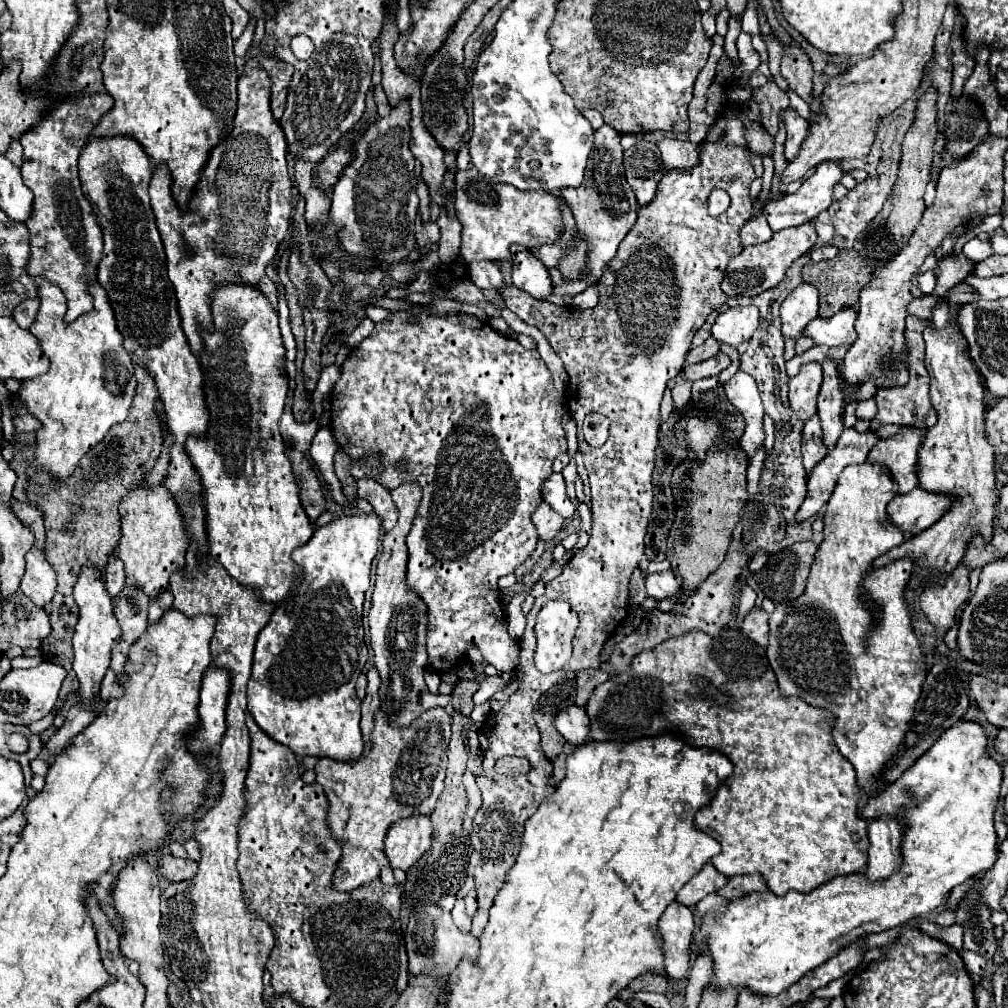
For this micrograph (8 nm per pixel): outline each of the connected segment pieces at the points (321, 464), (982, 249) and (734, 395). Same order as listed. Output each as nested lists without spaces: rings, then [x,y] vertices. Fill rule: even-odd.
[[[321,427],[313,439],[313,445],[309,449],[311,453],[311,459],[317,463],[323,479],[327,481],[327,485],[331,487],[331,495],[337,503],[341,505],[347,505],[347,499],[341,491],[341,483],[339,479],[335,477],[335,471],[333,471],[333,455],[337,451],[337,441],[333,439],[333,433],[327,429],[327,427]]]
[[[978,238],[971,239],[963,245],[963,253],[967,259],[979,263],[983,259],[987,259],[989,255],[993,255],[989,241],[983,241]]]
[[[739,369],[723,387],[725,387],[727,399],[745,417],[747,427],[745,427],[745,433],[741,437],[741,445],[743,445],[750,462],[755,449],[759,445],[763,445],[763,441],[765,441],[765,435],[763,435],[763,415],[765,415],[765,411],[763,411],[763,405],[761,405],[757,385],[745,371]]]

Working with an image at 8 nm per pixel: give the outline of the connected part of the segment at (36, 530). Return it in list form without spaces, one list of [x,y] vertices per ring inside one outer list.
[[[11,499],[11,509],[17,515],[17,519],[35,535],[35,545],[45,547],[45,527],[43,527],[43,515],[37,507],[29,503],[21,503],[17,499]]]

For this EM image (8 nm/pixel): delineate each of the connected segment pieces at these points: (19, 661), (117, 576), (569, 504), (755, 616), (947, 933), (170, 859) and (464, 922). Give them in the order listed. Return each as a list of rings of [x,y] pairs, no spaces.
[[[19,655],[15,659],[11,659],[11,667],[13,669],[29,669],[29,667],[37,667],[43,661],[43,657],[25,657]]]
[[[115,555],[109,557],[109,565],[105,569],[105,585],[111,599],[117,601],[117,595],[121,593],[121,587],[125,585],[125,573],[123,573],[123,563]]]
[[[553,473],[545,483],[543,483],[543,499],[557,511],[561,513],[565,519],[573,517],[575,513],[575,503],[567,497],[565,493],[565,481],[561,473]]]
[[[751,609],[743,621],[743,633],[751,641],[761,645],[763,649],[767,649],[769,645],[769,621],[767,619],[769,615],[763,609]]]
[[[921,921],[921,929],[923,929],[927,935],[949,943],[949,945],[955,947],[957,951],[963,947],[963,927],[957,925],[957,923],[951,925],[951,927],[947,927],[947,929],[941,929],[941,927],[937,927],[937,925],[931,923],[931,921]]]
[[[163,855],[159,859],[159,875],[169,879],[169,881],[183,881],[191,879],[197,873],[197,863],[193,859],[179,859],[169,855]]]
[[[459,899],[456,901],[451,911],[451,915],[454,923],[462,932],[469,933],[471,931],[472,921],[471,918],[466,914],[463,899]]]

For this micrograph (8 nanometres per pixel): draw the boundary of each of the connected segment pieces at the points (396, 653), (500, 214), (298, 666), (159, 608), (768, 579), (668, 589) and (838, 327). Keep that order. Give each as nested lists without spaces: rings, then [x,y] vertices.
[[[409,481],[405,485],[391,489],[391,497],[399,509],[399,523],[383,537],[383,551],[377,561],[377,579],[375,579],[375,589],[371,595],[371,609],[367,619],[371,627],[371,647],[375,653],[375,667],[381,675],[379,709],[385,711],[385,717],[389,717],[389,723],[393,723],[393,727],[409,727],[423,711],[431,707],[447,706],[452,702],[452,696],[431,695],[425,685],[423,669],[427,663],[427,651],[425,651],[427,609],[421,597],[405,585],[405,571],[407,571],[405,537],[409,533],[409,527],[413,525],[417,507],[421,503],[421,485]]]
[[[467,169],[467,171],[457,171],[455,173],[455,209],[457,209],[457,219],[463,225],[463,241],[461,241],[461,255],[465,257],[465,261],[509,261],[511,263],[511,251],[509,247],[513,243],[523,245],[527,249],[533,247],[541,247],[547,243],[555,243],[563,231],[563,213],[561,207],[565,205],[565,199],[555,197],[551,193],[545,191],[521,191],[513,185],[505,185],[505,183],[495,183],[491,179],[487,179],[485,175],[481,175],[475,169]]]
[[[377,513],[343,515],[319,529],[313,537],[293,551],[293,561],[303,567],[303,581],[293,589],[295,603],[287,613],[285,607],[275,609],[271,621],[257,637],[253,671],[247,683],[249,711],[255,723],[277,743],[289,747],[295,755],[329,757],[335,761],[355,761],[361,757],[365,743],[359,729],[361,701],[355,693],[355,681],[367,663],[367,647],[363,643],[363,597],[369,589],[371,561],[379,549],[383,519]]]
[[[165,591],[161,597],[157,599],[151,599],[149,603],[149,625],[157,623],[173,605],[173,595],[169,591]]]
[[[813,541],[793,543],[789,549],[769,555],[763,569],[751,573],[765,597],[773,603],[783,603],[787,597],[805,593],[807,575],[815,559],[817,545]]]
[[[661,571],[661,573],[649,573],[645,575],[645,589],[647,597],[661,601],[665,597],[673,597],[681,589],[681,577],[677,573]]]
[[[843,307],[837,315],[829,319],[821,319],[821,317],[813,319],[813,323],[809,323],[809,327],[805,329],[805,335],[813,337],[813,341],[821,345],[849,347],[857,339],[855,319],[857,319],[857,311],[851,307]]]

